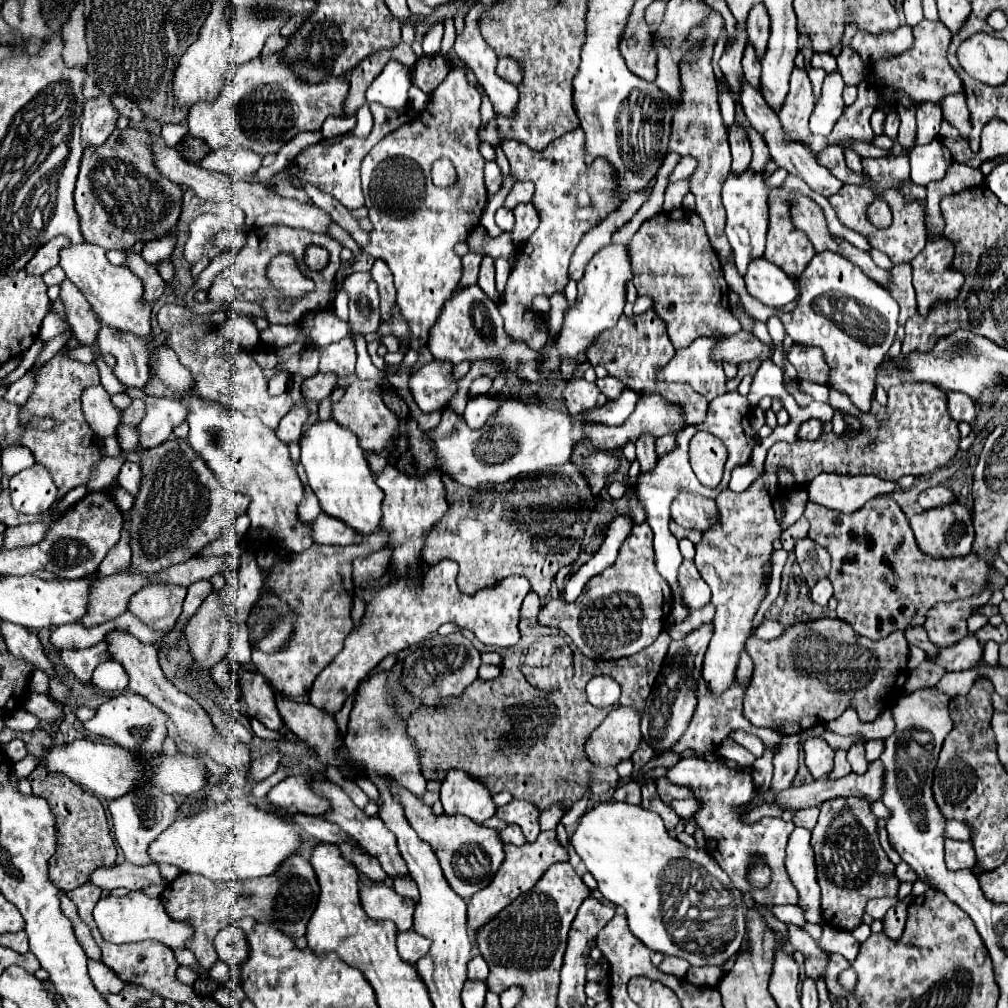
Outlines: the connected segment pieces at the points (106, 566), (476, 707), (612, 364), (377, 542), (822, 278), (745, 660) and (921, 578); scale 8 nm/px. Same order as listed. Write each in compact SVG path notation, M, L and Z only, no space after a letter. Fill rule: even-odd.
M126 513L126 523L124 523L124 529L122 529L122 539L106 555L106 559L102 561L102 565L98 569L98 573L102 577L130 571L130 533L128 533L128 523L130 523L130 515Z
M530 591L530 593L526 595L524 603L522 603L522 609L520 609L519 630L521 641L519 641L520 643L518 643L516 647L500 649L500 655L502 655L502 673L500 673L500 677L498 677L498 679L494 679L494 681L474 681L474 685L470 685L470 687L464 691L462 699L454 699L454 701L450 703L448 711L444 711L446 707L430 707L430 709L422 709L422 707L418 707L418 709L412 713L412 717L408 719L408 733L410 733L410 737L416 741L416 747L418 747L418 751L420 751L420 761L422 761L422 775L424 775L428 781L434 781L434 779L436 779L436 781L442 781L448 769L452 769L452 767L462 767L462 769L470 771L474 777L482 779L482 783L484 783L486 787L490 787L490 791L492 791L492 793L510 791L510 793L514 795L514 799L522 799L522 801L536 803L536 805L540 807L540 811L548 809L548 807L550 807L552 803L556 803L556 801L562 801L562 803L570 809L578 799L582 799L582 797L584 797L584 793L586 793L586 791L592 791L594 795L602 795L602 793L608 793L608 791L612 791L614 787L618 787L620 777L618 777L618 773L616 773L616 767L596 767L596 765L592 765L592 763L588 761L588 757L584 755L584 743L588 741L590 733L592 733L592 731L594 731L594 729L596 729L596 727L606 719L606 715L612 711L612 707L604 707L604 709L600 709L600 707L594 707L594 705L590 705L590 703L588 703L588 699L586 699L586 683L588 683L592 677L596 677L596 675L612 675L612 679L614 679L614 681L618 681L618 685L622 687L622 695L620 695L618 705L620 705L620 707L634 707L636 711L644 711L646 697L650 695L652 685L654 685L654 679L658 677L658 671L662 669L662 663L664 663L664 657L666 657L666 651L668 651L668 645L670 645L670 641L672 641L672 639L670 639L670 635L668 635L666 631L662 631L662 633L658 635L658 639L656 639L650 647L642 649L640 653L636 653L636 655L632 655L632 657L624 657L624 659L616 659L616 661L592 661L592 659L584 657L582 653L576 653L576 655L574 655L574 677L572 677L572 681L570 681L568 689L566 689L566 691L562 691L562 693L542 693L542 691L534 689L530 683L522 683L522 673L520 673L520 667L518 667L518 659L520 659L522 651L526 649L526 645L530 643L530 640L538 641L540 637L551 635L551 631L555 631L555 629L542 626L538 623L538 611L540 611L540 607L542 607L540 597L538 597L534 591ZM530 719L542 719L542 721L546 719L546 721L550 721L550 723L548 723L548 733L544 733L544 735L540 737L540 735L536 735L536 731L534 731L530 739L520 739L520 737L518 737L518 727L520 727L524 721L530 721Z
M648 309L640 315L626 317L622 315L614 329L602 331L598 339L590 345L588 361L592 367L602 365L612 377L622 381L626 388L643 394L659 394L664 397L664 383L656 381L656 371L664 367L674 357L674 347L666 335L666 325L656 315L654 309Z
M380 531L374 537L350 547L332 547L332 545L312 545L308 551L294 553L286 561L278 561L268 575L268 589L276 593L280 601L286 601L294 613L292 635L276 653L264 653L256 647L256 641L262 639L268 631L274 629L274 623L280 619L280 613L270 605L260 605L260 599L250 609L254 623L250 627L250 647L252 663L268 679L274 691L280 697L296 699L310 691L316 675L340 653L344 639L354 627L350 611L354 601L354 581L352 581L352 559L360 555L370 555L388 545L388 531Z
M822 251L810 261L798 281L800 299L794 311L780 315L794 343L820 347L830 367L828 385L846 393L862 413L870 411L876 391L876 371L898 329L898 303L892 295L848 259Z
M742 653L742 659L738 661L736 677L738 677L738 681L742 681L742 683L748 683L748 681L750 681L750 677L752 677L752 659L750 659L748 653Z
M878 495L870 499L862 509L844 515L840 511L826 509L816 503L808 503L806 513L810 521L808 537L824 547L832 557L832 569L828 579L834 585L834 597L838 599L836 615L838 619L852 625L858 635L868 639L882 639L892 631L904 631L906 627L916 627L926 623L926 613L938 601L954 601L980 593L988 585L990 567L978 559L976 553L954 559L932 559L924 555L910 531L910 523L902 513L900 505L890 495Z

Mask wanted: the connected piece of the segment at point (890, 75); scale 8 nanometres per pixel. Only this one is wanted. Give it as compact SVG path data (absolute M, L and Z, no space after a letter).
M922 19L914 27L914 46L911 54L902 53L898 57L886 57L870 65L870 73L876 79L876 87L884 101L892 101L892 93L900 93L910 97L916 105L924 101L936 101L946 97L948 93L962 93L962 81L946 59L951 33L940 21Z

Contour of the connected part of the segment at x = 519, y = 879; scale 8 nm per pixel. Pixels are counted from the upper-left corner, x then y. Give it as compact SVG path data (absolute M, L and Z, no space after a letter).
M540 831L540 835L536 837L536 841L532 843L524 843L522 847L516 845L504 845L504 861L500 865L500 871L496 871L492 883L488 887L484 887L482 891L478 891L470 901L468 901L468 929L474 935L474 931L478 931L484 923L488 923L498 911L502 911L506 905L510 905L518 895L526 893L528 889L532 889L540 877L546 873L546 869L554 863L560 861L568 861L568 851L560 845L556 831Z

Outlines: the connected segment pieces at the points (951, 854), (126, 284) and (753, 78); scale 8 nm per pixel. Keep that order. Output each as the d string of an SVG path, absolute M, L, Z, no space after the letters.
M946 839L946 867L952 871L958 869L972 869L976 863L972 843L968 841L954 841Z
M90 243L70 245L60 251L60 267L64 269L66 277L82 291L82 295L92 305L92 311L102 323L120 333L134 333L144 341L152 341L150 315L154 303L144 301L142 279L138 279L128 267L114 267L112 263L108 263L104 253L106 251L102 247Z
M752 43L746 45L744 57L742 57L742 67L744 67L744 75L746 75L748 83L752 87L758 87L758 81L760 81L760 59L756 57L756 51L754 51Z

